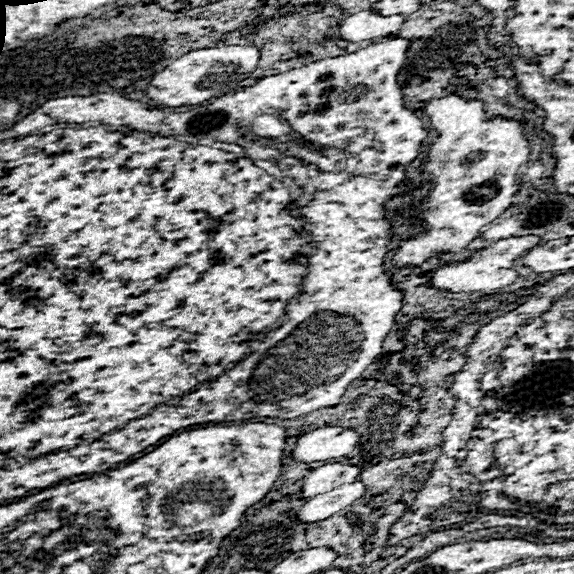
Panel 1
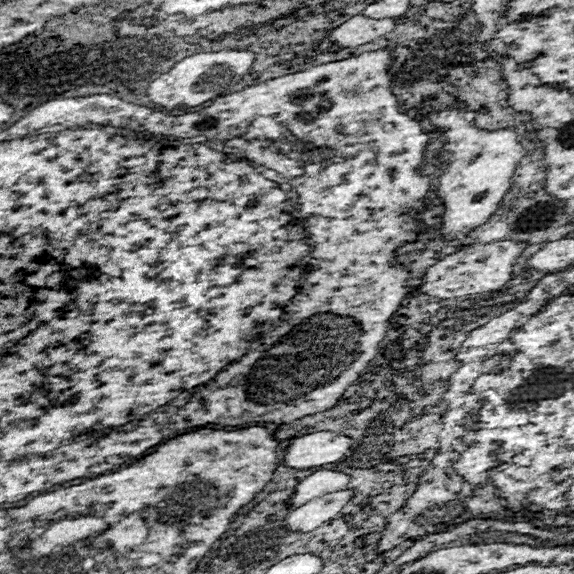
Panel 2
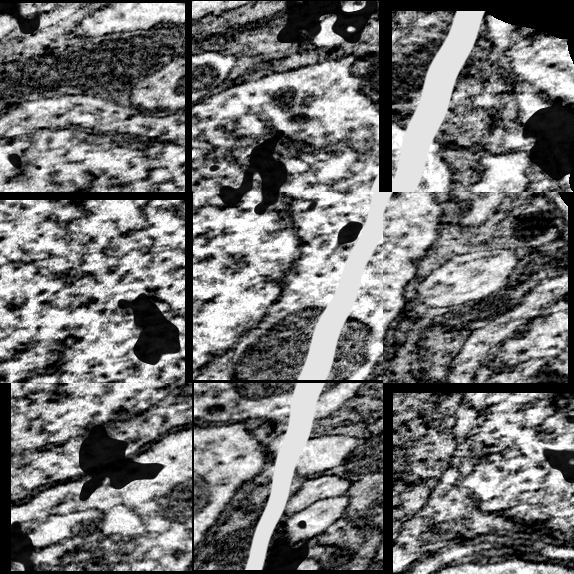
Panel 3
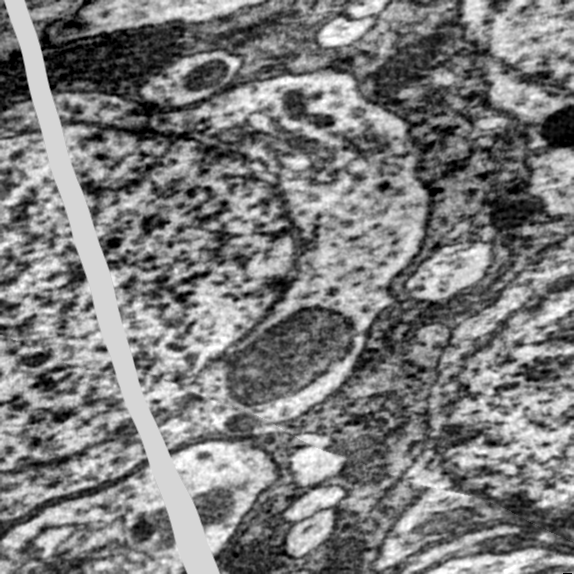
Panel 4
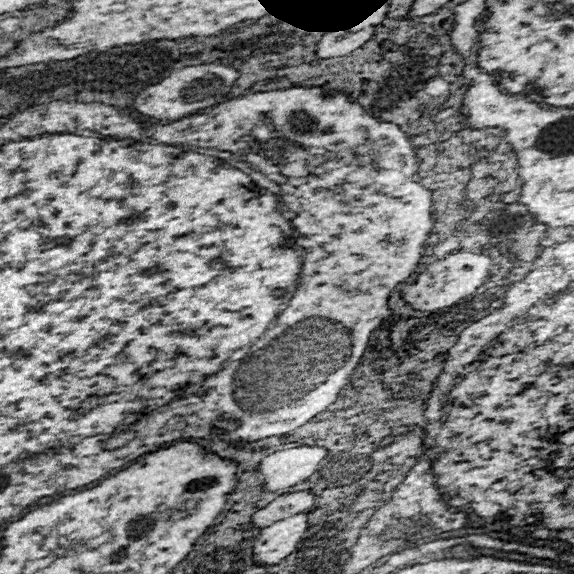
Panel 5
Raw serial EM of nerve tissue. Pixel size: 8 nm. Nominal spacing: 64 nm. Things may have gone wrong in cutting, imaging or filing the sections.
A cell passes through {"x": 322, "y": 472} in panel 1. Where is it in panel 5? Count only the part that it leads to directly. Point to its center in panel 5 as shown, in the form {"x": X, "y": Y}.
{"x": 283, "y": 507}

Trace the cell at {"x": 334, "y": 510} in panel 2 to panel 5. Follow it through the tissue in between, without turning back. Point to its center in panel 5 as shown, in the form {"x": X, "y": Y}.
{"x": 277, "y": 541}

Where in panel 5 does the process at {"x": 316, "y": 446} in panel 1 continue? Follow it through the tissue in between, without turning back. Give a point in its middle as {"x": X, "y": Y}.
{"x": 283, "y": 469}

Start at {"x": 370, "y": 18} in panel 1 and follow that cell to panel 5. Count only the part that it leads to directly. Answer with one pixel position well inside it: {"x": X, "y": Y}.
{"x": 335, "y": 44}

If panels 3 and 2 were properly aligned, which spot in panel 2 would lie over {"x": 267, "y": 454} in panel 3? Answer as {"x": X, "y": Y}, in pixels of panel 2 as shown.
{"x": 274, "y": 462}

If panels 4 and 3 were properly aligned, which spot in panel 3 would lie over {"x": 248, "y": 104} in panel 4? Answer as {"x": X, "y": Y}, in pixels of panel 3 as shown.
{"x": 237, "y": 109}

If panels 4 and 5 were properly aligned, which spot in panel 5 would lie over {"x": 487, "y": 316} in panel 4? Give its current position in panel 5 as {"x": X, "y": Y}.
{"x": 496, "y": 322}

